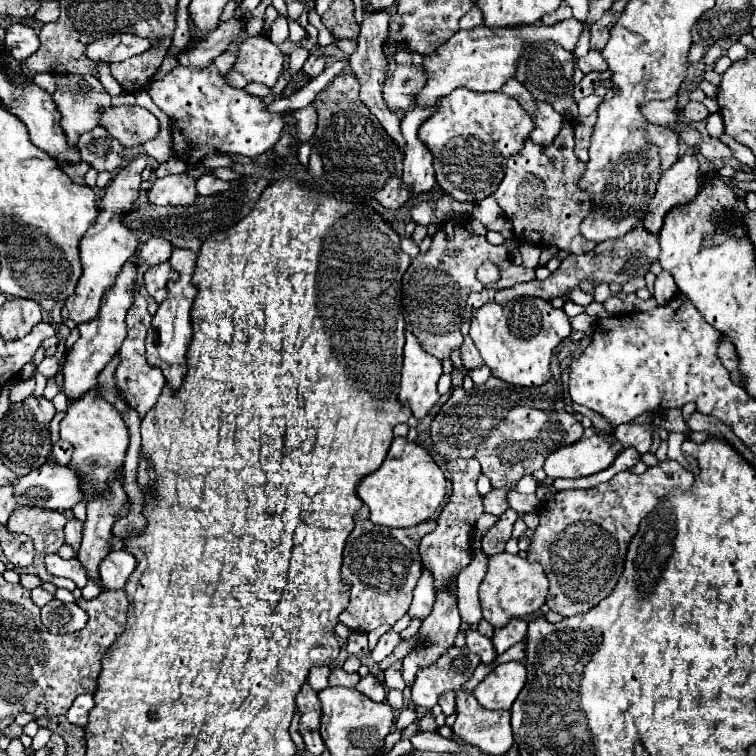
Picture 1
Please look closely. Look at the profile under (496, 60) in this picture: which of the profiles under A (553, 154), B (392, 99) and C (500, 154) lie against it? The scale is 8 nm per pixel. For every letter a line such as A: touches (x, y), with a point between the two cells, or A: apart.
A: apart
B: touches (420, 89)
C: touches (466, 88)

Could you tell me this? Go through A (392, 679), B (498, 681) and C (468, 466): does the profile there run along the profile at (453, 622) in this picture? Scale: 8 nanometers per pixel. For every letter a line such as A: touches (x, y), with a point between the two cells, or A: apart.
A: touches (402, 675)
B: apart
C: touches (445, 586)

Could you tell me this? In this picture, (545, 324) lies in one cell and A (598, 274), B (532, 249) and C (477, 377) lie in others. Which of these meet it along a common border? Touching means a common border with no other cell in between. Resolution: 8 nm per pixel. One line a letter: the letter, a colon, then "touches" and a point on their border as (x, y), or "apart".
A: touches (514, 298)
B: apart
C: touches (488, 368)

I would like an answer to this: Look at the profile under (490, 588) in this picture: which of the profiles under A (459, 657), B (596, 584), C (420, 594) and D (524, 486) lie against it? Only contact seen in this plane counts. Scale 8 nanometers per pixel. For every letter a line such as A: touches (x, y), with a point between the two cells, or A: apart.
A: apart
B: touches (544, 574)
C: apart
D: apart

